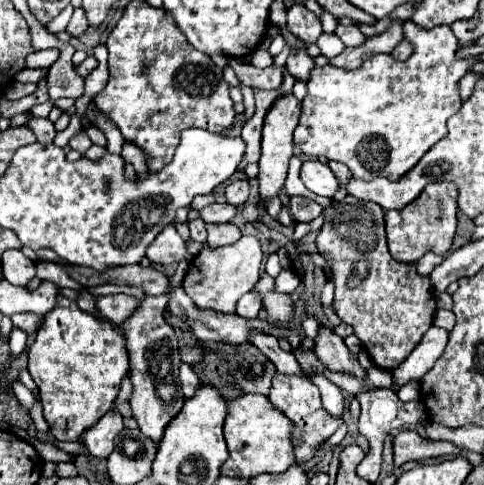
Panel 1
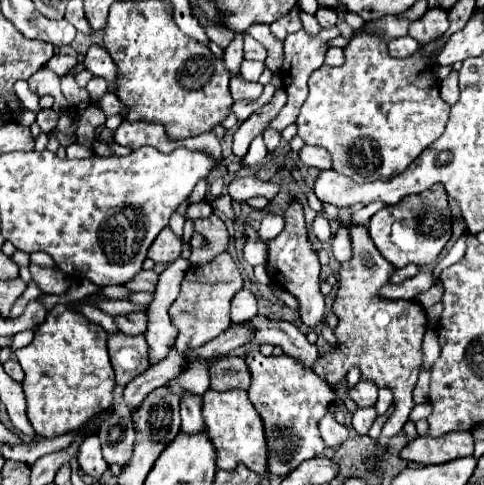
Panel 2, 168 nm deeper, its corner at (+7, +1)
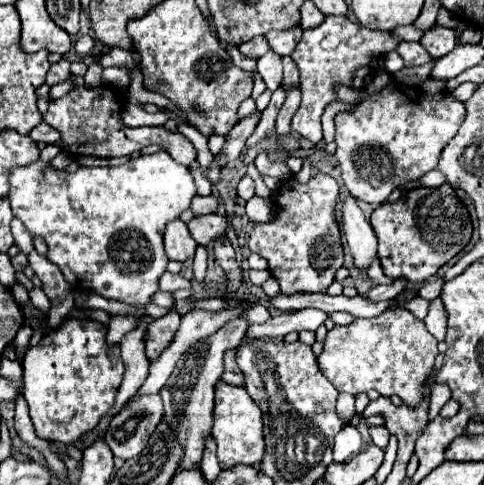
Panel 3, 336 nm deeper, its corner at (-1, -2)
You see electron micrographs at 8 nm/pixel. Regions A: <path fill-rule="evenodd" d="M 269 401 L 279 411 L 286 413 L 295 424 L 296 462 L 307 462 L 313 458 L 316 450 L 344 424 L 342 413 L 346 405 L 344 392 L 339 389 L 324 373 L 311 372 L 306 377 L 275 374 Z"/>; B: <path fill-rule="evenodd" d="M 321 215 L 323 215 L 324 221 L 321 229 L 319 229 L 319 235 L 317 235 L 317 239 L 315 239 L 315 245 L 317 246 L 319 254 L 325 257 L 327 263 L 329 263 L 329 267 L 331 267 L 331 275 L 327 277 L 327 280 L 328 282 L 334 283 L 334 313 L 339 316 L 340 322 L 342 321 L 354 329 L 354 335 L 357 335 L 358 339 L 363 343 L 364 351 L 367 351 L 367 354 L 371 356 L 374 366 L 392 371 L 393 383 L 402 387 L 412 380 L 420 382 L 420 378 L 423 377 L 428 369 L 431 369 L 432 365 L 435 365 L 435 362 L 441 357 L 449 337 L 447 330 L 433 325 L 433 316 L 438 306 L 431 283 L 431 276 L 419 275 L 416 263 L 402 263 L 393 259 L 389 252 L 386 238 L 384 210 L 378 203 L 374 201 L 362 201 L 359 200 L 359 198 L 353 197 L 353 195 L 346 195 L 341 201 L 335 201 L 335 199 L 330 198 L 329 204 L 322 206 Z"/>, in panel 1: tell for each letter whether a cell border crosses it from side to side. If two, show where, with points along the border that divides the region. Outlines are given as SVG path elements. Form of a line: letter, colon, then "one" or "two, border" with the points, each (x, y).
A: two, border (308, 376), (318, 389), (322, 406), (335, 416), (341, 416)
B: two, border (432, 323), (418, 343), (391, 370)

